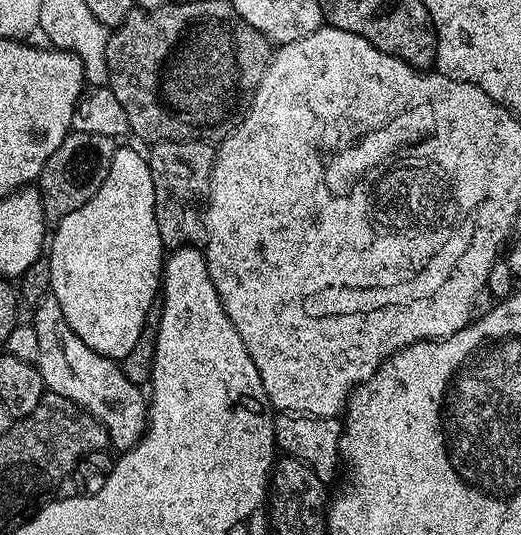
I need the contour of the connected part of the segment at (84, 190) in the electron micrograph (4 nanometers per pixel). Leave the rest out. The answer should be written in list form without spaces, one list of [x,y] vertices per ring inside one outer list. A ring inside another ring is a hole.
[[[70,131],[63,143],[55,147],[55,155],[47,159],[39,178],[46,218],[60,219],[83,207],[83,203],[87,203],[87,199],[91,199],[91,195],[95,195],[95,191],[99,191],[99,187],[107,179],[107,171],[111,171],[111,163],[117,148],[114,138]]]

